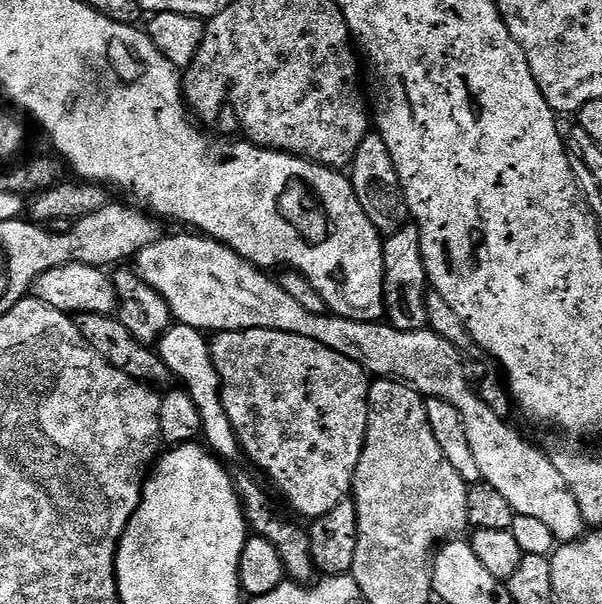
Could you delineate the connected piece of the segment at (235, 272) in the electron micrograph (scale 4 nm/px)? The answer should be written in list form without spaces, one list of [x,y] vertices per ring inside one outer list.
[[[184,233],[188,235],[172,235],[169,237],[161,237],[154,245],[150,245],[146,249],[139,251],[134,257],[134,270],[140,278],[144,279],[146,285],[150,286],[159,293],[164,299],[168,308],[172,311],[172,318],[177,324],[192,326],[194,329],[203,333],[219,333],[222,331],[245,331],[246,329],[274,329],[282,333],[298,333],[298,337],[310,337],[310,341],[318,341],[318,345],[326,345],[326,349],[334,349],[334,353],[342,353],[342,357],[350,357],[350,361],[357,363],[363,371],[368,372],[369,376],[376,379],[394,379],[401,383],[406,383],[410,387],[416,388],[421,395],[428,399],[441,399],[450,405],[454,405],[454,409],[458,409],[458,413],[462,417],[462,425],[466,429],[466,441],[470,441],[470,453],[474,453],[475,459],[478,461],[478,469],[480,470],[481,480],[489,483],[494,489],[498,489],[498,493],[502,493],[502,497],[506,497],[506,501],[510,501],[513,511],[517,515],[525,515],[526,517],[534,517],[538,521],[542,521],[542,525],[546,525],[546,529],[550,529],[553,540],[557,544],[574,543],[577,539],[585,534],[586,524],[582,517],[582,509],[578,509],[578,501],[574,501],[574,493],[570,493],[570,489],[566,485],[566,481],[562,481],[562,473],[558,473],[558,469],[554,469],[551,458],[547,454],[543,455],[538,448],[532,443],[527,443],[518,432],[511,426],[511,422],[499,419],[493,408],[484,404],[480,399],[480,392],[464,376],[465,364],[462,362],[462,356],[458,349],[454,349],[454,345],[450,345],[450,341],[446,341],[442,337],[438,337],[438,333],[434,333],[431,329],[422,331],[399,331],[394,329],[392,324],[387,321],[377,321],[367,323],[366,321],[354,321],[353,319],[343,319],[341,315],[318,315],[316,313],[306,313],[306,309],[302,309],[302,305],[298,305],[298,301],[294,301],[294,297],[290,297],[290,293],[286,293],[286,289],[282,289],[279,282],[275,278],[271,279],[271,274],[265,273],[261,268],[248,263],[240,255],[231,251],[229,247],[225,247],[223,243],[216,242],[215,239],[209,239],[199,233]]]

